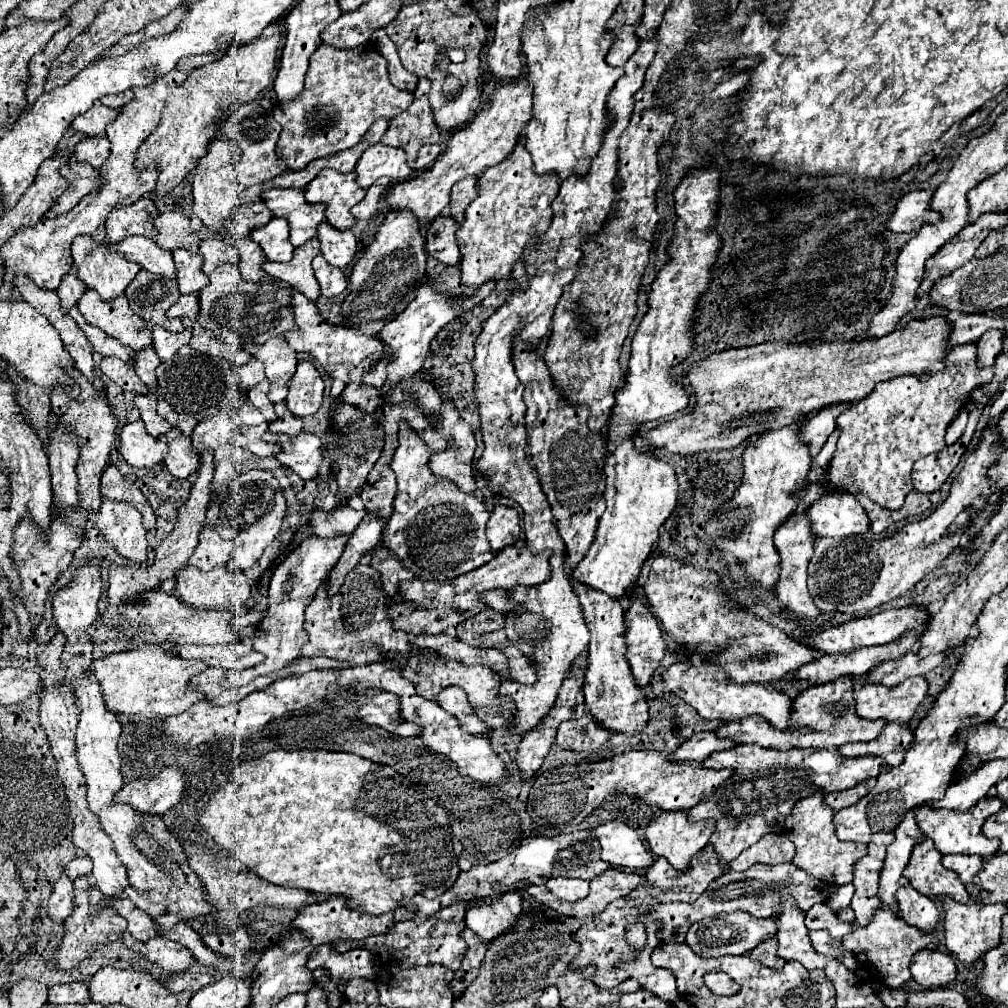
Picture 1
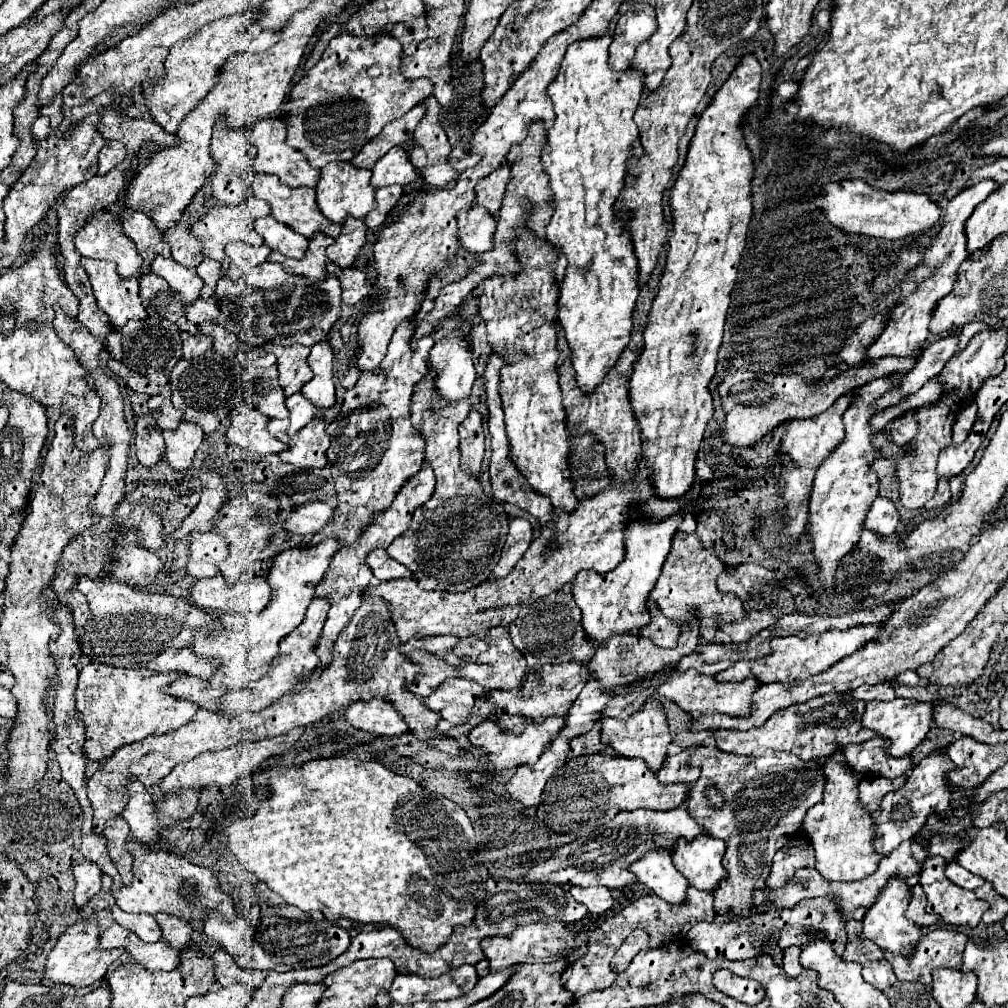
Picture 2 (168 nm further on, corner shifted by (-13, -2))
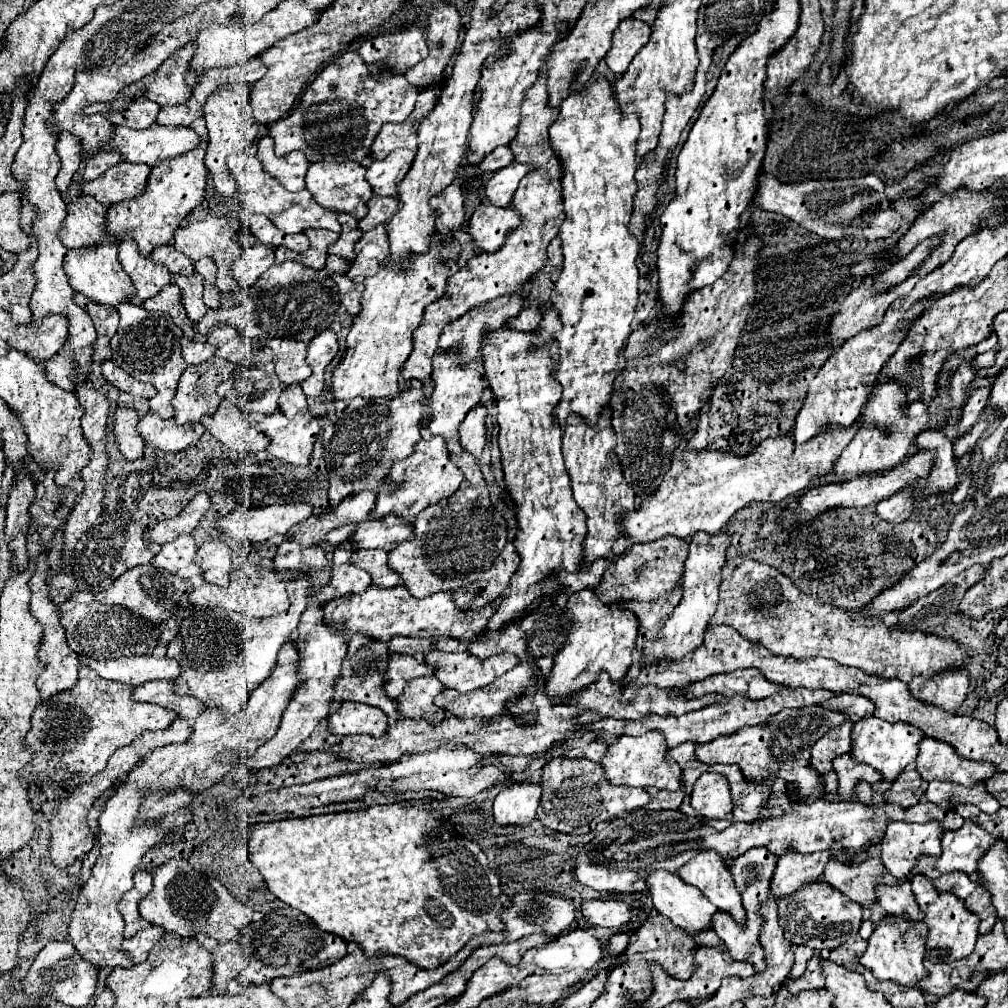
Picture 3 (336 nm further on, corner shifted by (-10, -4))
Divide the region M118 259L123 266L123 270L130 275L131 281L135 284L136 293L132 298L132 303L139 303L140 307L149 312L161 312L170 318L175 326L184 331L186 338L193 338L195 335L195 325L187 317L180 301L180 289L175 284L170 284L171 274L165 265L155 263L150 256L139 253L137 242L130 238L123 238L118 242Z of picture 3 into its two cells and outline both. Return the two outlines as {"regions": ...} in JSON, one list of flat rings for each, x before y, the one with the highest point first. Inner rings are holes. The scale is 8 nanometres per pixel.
{"regions":[[[123,238,118,242,118,259,135,284,136,293,132,298,134,304,154,297,161,288,170,284,169,269,165,265,155,263,150,256,139,253,137,242,133,239]],[[165,285,154,297,149,297,149,299,140,302,139,306,149,312,161,312,164,316,170,318,175,326,184,331,186,338,194,337,196,328,184,312,180,301,180,289,177,285]]]}

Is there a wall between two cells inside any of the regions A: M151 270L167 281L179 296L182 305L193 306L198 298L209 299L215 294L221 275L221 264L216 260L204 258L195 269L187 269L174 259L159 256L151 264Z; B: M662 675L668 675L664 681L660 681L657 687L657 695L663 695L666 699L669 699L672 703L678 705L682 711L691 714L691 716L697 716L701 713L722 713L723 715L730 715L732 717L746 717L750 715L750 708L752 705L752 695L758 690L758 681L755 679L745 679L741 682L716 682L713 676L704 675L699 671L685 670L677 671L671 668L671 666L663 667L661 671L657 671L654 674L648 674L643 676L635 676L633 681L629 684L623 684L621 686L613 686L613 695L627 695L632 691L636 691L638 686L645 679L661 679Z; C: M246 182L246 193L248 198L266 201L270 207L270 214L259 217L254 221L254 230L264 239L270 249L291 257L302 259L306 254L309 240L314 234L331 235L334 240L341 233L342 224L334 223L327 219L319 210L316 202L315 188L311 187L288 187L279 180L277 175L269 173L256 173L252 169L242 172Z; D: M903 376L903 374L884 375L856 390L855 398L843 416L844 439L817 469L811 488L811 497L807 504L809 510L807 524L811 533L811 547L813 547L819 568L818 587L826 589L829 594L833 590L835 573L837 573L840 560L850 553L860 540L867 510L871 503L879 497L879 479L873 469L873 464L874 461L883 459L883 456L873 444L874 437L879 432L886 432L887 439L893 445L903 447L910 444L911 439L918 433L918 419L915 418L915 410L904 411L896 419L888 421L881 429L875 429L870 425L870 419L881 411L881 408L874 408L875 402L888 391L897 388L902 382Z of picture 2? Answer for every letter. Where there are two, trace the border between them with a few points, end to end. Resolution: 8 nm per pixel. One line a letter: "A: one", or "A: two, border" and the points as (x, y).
A: two, border (195, 269), (195, 272), (202, 280), (200, 297)
B: one
C: two, border (270, 213), (276, 220), (309, 239)
D: one

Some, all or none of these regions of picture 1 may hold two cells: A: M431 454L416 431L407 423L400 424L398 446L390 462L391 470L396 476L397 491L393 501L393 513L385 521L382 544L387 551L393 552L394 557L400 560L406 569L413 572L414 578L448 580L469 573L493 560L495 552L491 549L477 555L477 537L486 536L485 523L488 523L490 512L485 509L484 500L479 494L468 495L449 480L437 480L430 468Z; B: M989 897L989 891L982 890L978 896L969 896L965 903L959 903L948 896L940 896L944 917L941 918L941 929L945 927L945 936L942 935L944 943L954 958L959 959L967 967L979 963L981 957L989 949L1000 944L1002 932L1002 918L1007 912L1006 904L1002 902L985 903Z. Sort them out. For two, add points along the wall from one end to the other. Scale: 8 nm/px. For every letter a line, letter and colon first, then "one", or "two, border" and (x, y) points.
A: one
B: one

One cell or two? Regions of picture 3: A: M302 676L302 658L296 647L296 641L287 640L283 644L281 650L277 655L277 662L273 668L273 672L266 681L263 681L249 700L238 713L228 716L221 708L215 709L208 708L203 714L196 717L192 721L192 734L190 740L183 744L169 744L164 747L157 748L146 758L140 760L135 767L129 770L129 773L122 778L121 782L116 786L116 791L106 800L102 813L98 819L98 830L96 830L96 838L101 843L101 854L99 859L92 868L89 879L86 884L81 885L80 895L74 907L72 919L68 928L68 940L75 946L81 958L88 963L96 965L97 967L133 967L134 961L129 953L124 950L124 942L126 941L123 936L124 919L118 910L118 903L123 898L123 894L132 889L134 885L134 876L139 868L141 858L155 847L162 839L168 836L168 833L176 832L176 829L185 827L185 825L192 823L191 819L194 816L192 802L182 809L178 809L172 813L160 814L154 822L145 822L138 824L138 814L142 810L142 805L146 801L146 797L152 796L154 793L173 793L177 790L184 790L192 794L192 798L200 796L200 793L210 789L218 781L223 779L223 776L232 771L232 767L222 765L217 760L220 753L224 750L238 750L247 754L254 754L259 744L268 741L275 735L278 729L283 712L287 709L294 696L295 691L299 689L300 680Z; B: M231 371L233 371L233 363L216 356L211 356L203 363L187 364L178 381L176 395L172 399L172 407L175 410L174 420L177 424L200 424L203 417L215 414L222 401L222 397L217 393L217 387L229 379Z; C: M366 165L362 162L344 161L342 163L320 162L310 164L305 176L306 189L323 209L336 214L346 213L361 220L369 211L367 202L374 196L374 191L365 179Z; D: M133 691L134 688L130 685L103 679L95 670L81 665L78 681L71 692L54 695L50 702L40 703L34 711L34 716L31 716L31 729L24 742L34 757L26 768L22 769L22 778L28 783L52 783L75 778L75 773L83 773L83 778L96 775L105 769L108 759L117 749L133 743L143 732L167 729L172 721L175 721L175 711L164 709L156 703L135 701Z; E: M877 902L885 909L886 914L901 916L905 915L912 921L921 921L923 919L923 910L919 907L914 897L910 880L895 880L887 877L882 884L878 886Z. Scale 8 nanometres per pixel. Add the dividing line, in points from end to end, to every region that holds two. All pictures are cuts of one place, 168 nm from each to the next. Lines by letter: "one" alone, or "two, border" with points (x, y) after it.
A: one
B: one
C: one
D: one
E: one

